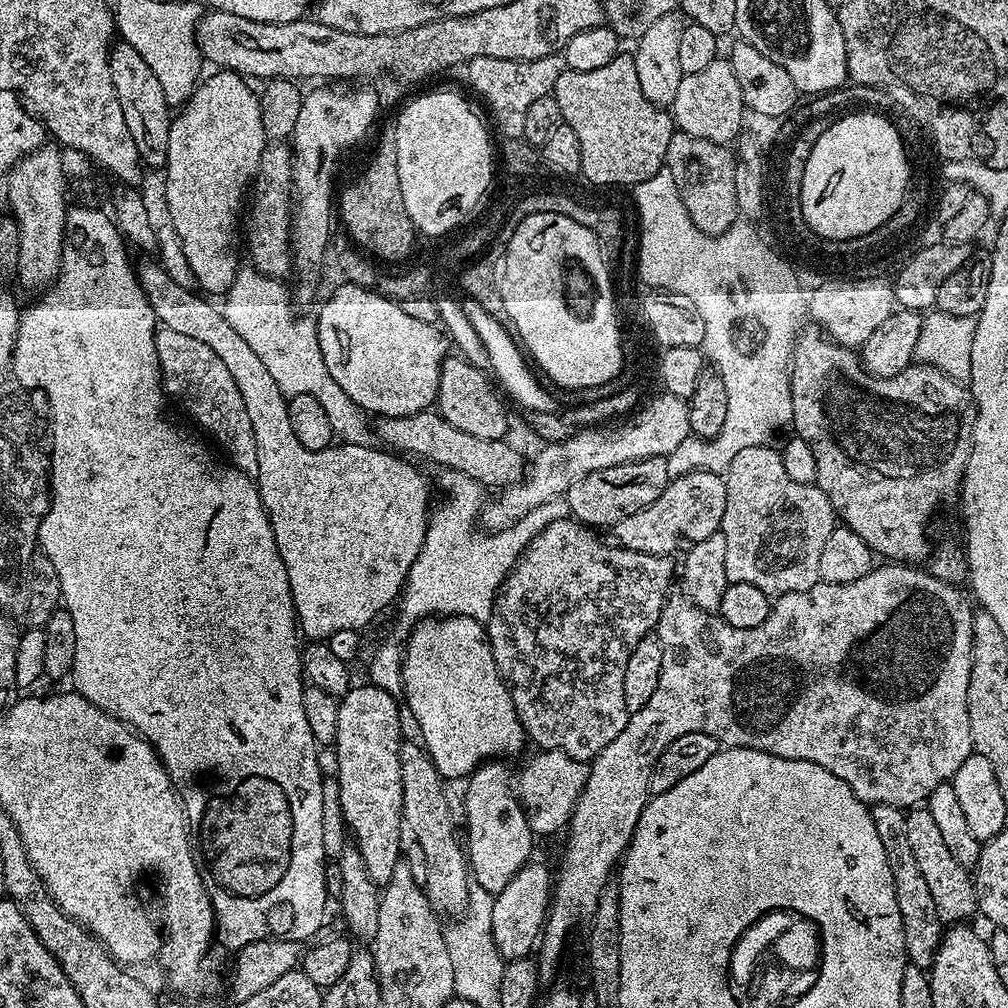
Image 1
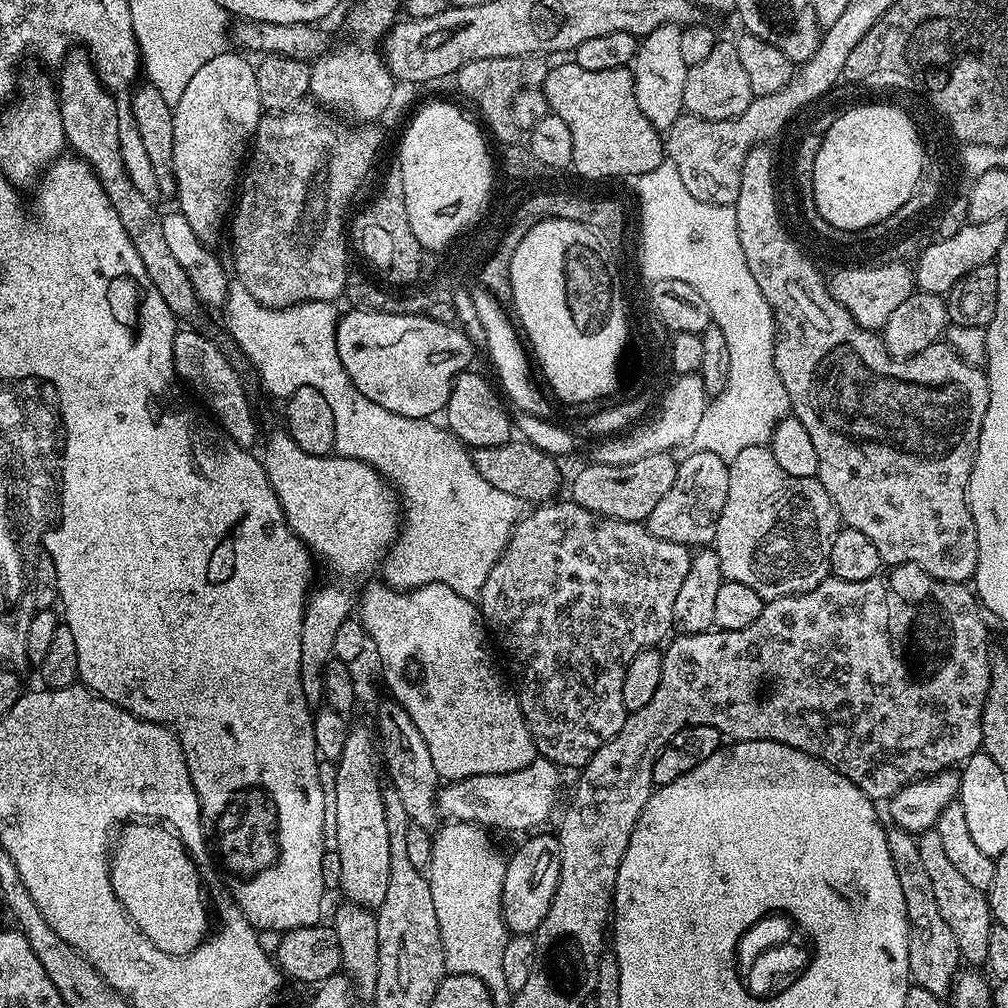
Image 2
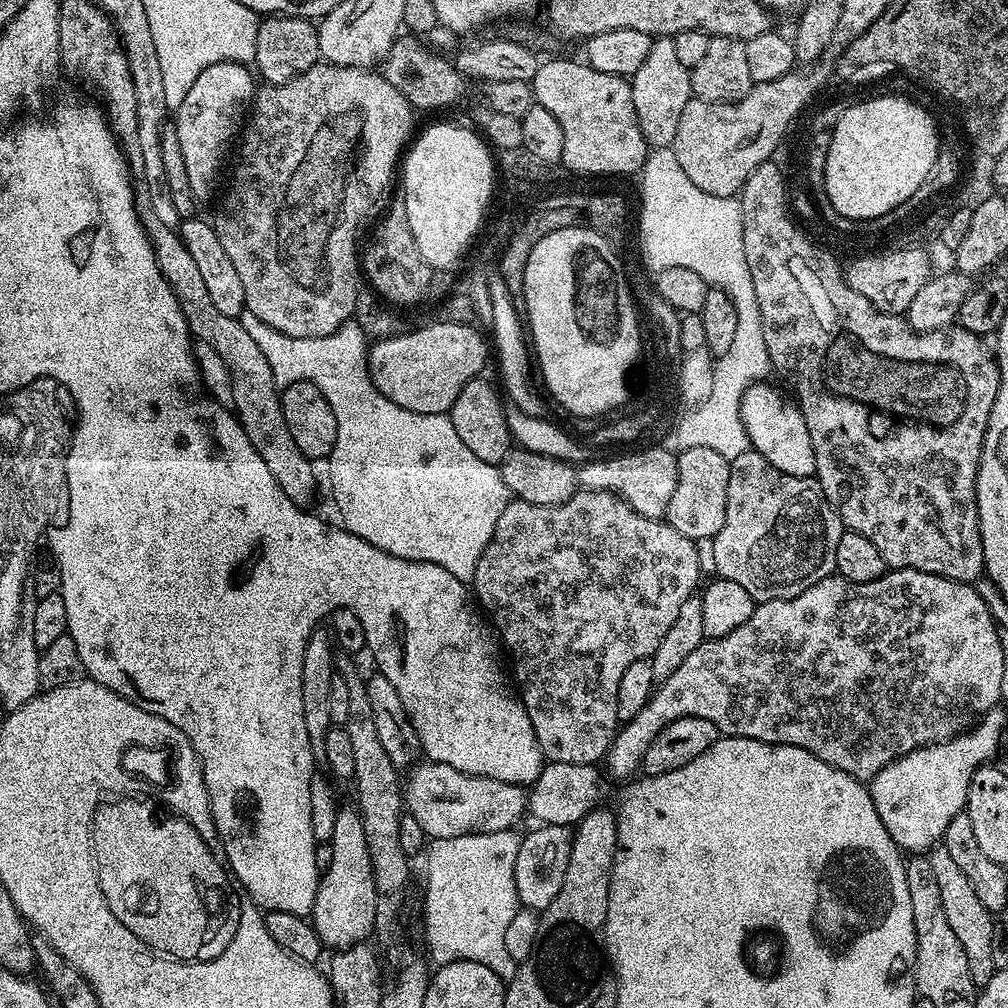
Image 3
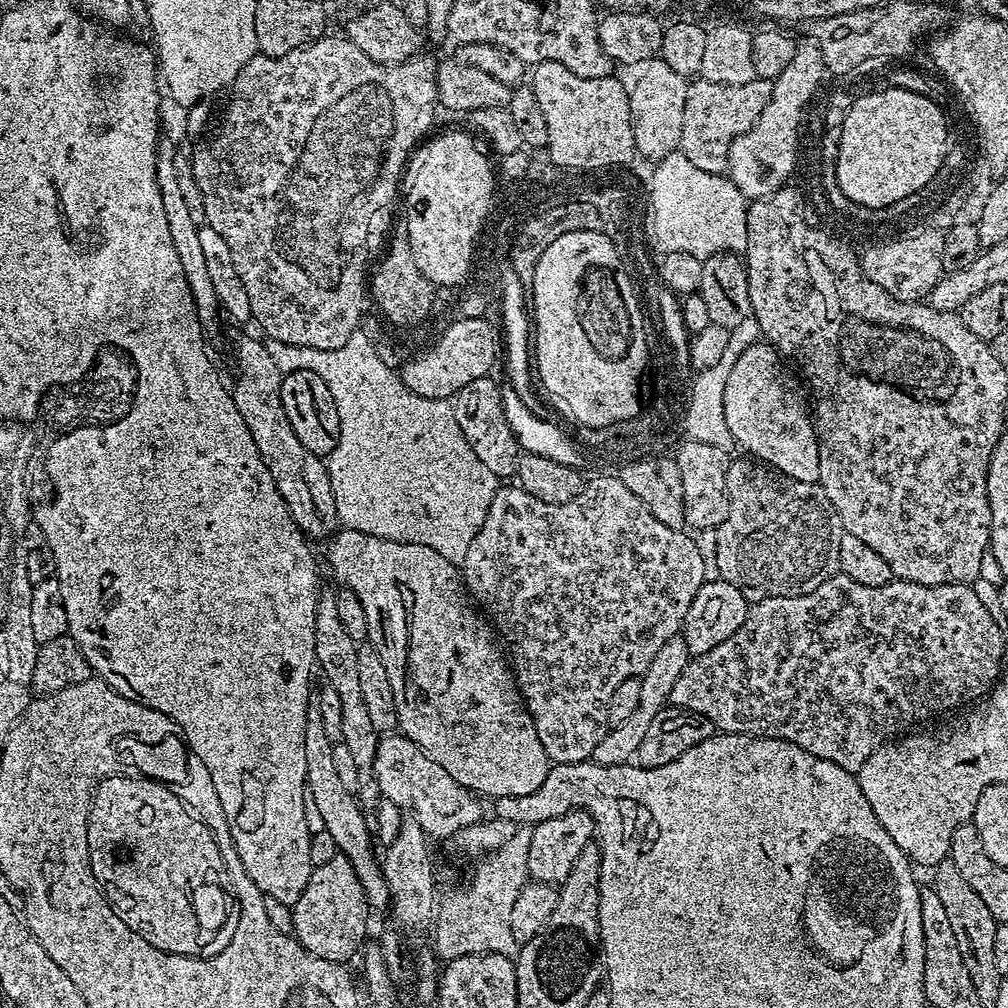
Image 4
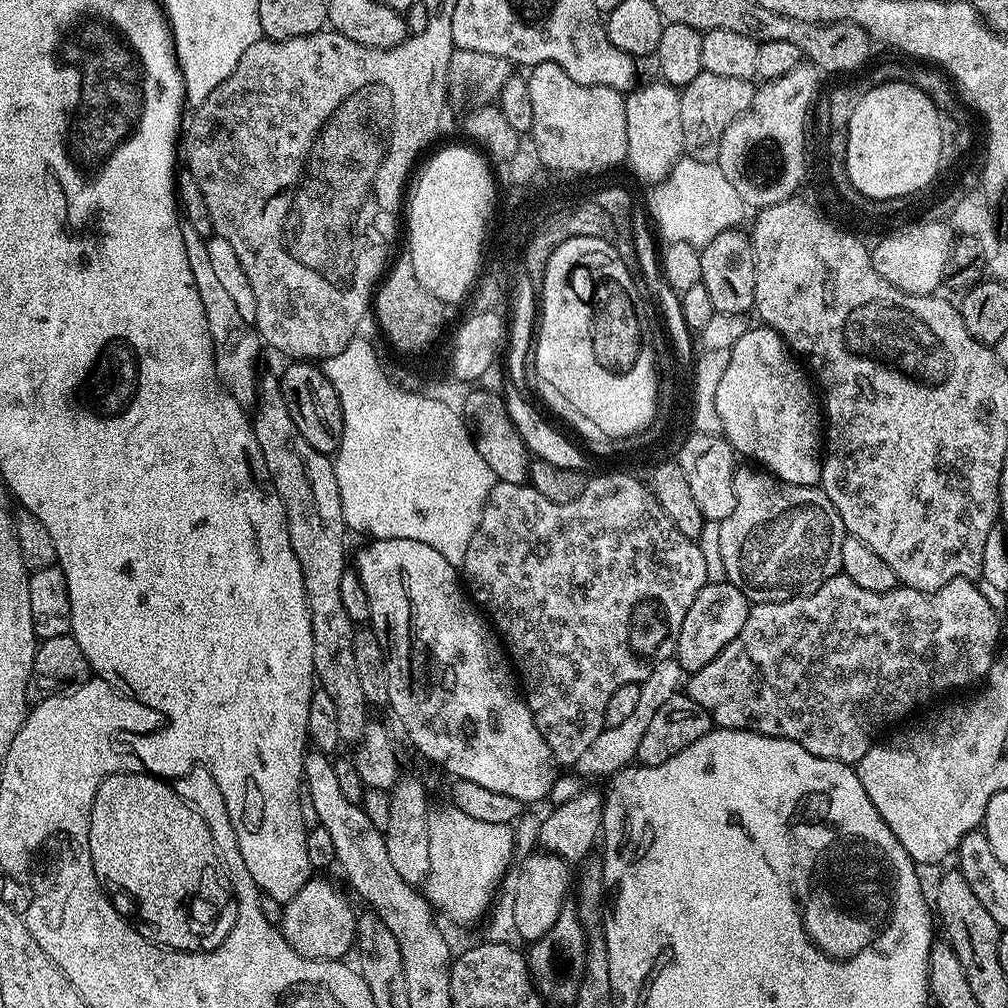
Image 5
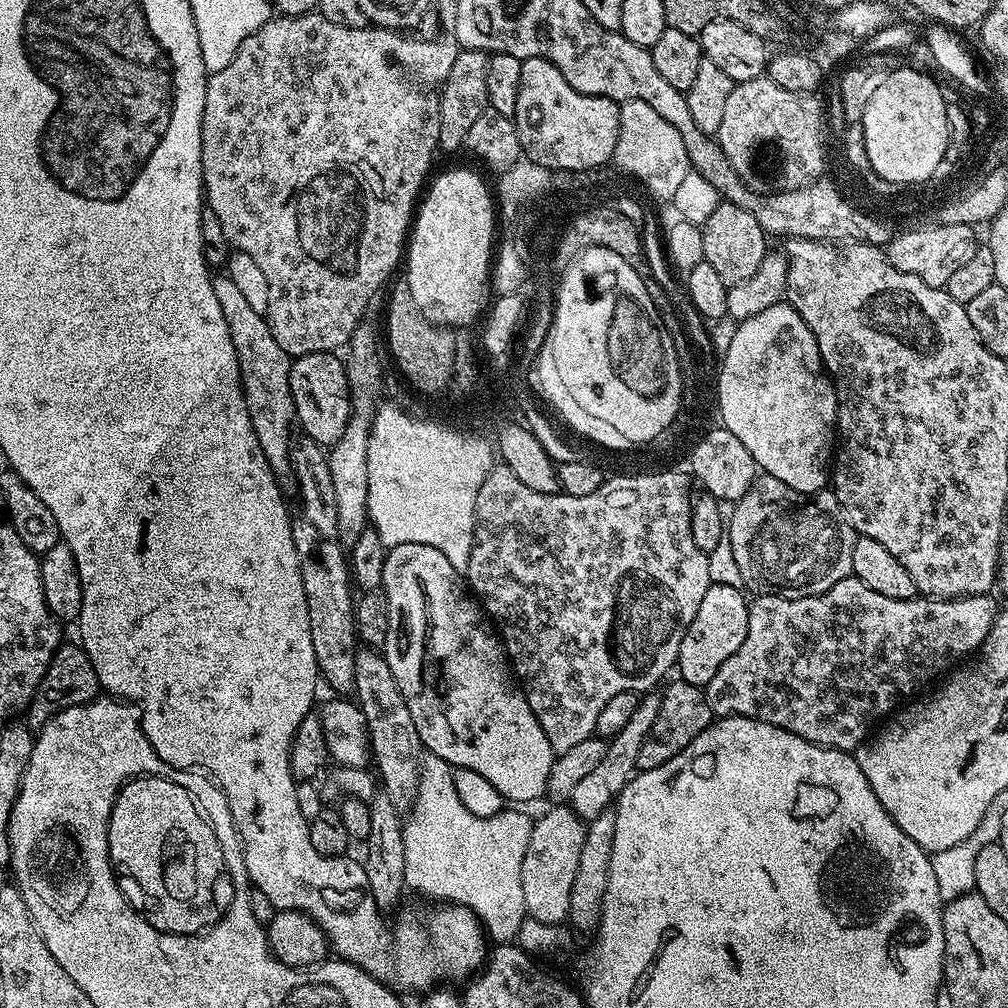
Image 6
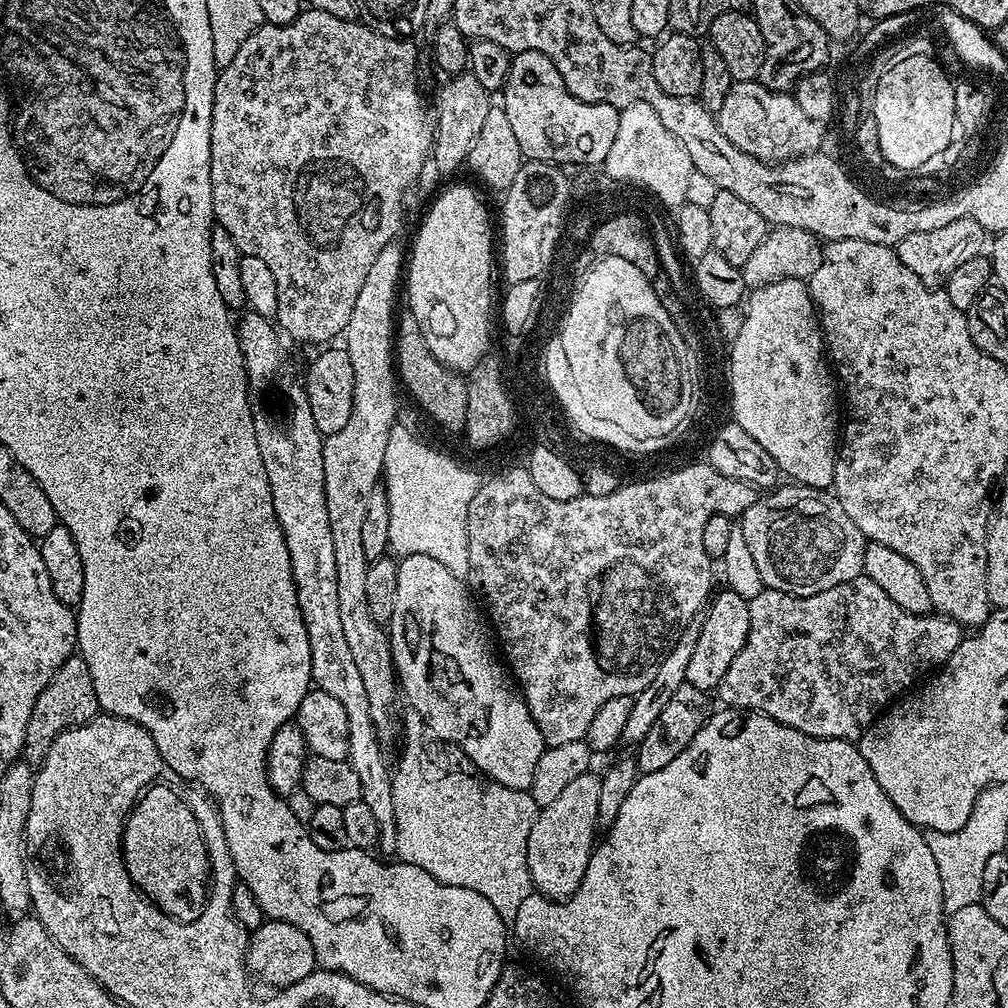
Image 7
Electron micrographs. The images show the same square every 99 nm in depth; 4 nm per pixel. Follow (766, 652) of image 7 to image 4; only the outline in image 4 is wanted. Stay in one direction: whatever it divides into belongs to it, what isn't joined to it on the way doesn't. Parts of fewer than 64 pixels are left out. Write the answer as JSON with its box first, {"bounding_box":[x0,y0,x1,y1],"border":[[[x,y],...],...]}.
{"bounding_box":[668,574,1004,774],"border":[[[837,574],[822,582],[822,586],[818,586],[818,590],[810,594],[755,601],[748,609],[746,622],[742,622],[742,626],[738,626],[738,630],[730,634],[726,642],[714,646],[714,650],[706,654],[689,659],[682,674],[678,674],[678,682],[674,682],[674,690],[670,690],[668,703],[674,708],[694,710],[694,714],[706,714],[706,718],[710,718],[710,722],[714,722],[714,726],[721,733],[737,732],[740,736],[765,736],[768,740],[785,740],[814,754],[818,760],[834,762],[834,766],[842,766],[842,770],[853,774],[859,773],[860,767],[864,765],[866,758],[870,758],[870,754],[874,754],[874,750],[878,750],[893,738],[923,725],[920,723],[935,712],[948,712],[967,700],[976,700],[979,696],[980,699],[987,697],[1001,679],[1000,667],[1004,664],[1004,632],[976,590],[967,584],[922,586],[909,580],[895,578],[886,586],[862,586],[859,582],[854,582],[854,578]]]}

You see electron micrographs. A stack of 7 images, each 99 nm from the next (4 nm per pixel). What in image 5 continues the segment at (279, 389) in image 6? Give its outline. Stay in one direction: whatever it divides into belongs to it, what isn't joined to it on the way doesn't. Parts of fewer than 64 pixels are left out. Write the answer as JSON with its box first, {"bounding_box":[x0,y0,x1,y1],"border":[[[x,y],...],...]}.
{"bounding_box":[182,227,262,410],"border":[[[182,227],[182,238],[186,258],[190,258],[190,274],[194,286],[198,286],[198,298],[202,298],[202,310],[206,310],[206,322],[212,339],[212,349],[216,355],[216,372],[220,375],[220,383],[229,394],[245,410],[255,409],[258,401],[258,376],[256,380],[256,363],[260,360],[262,341],[259,332],[242,314],[238,314],[238,306],[219,282],[210,262],[208,245],[205,237],[198,234],[193,228]]]}

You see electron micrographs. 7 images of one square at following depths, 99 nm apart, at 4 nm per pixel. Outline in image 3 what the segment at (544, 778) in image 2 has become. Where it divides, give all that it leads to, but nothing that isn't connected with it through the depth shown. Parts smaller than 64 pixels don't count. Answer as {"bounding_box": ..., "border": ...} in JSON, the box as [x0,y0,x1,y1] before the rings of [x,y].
{"bounding_box":[402,762,528,840],"border":[[[435,762],[417,763],[403,781],[402,795],[407,815],[413,816],[425,837],[432,840],[467,832],[507,832],[517,827],[520,815],[523,817],[528,807],[525,789],[519,784],[468,776],[462,770],[454,770],[454,766]]]}

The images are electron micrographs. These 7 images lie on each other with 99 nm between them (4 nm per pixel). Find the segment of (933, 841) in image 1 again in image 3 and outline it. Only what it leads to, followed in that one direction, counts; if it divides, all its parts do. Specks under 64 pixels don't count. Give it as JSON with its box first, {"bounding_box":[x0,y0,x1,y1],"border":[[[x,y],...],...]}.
{"bounding_box":[928,846,998,986],"border":[[[943,846],[931,849],[928,856],[930,866],[934,870],[934,875],[940,887],[942,906],[946,910],[946,918],[954,930],[954,935],[958,937],[958,942],[962,942],[962,951],[966,954],[966,963],[970,965],[970,978],[974,978],[977,986],[983,986],[990,982],[994,966],[994,930],[998,926],[993,913],[982,906],[978,894],[974,894],[974,886],[970,886],[970,878],[962,874],[962,869],[956,865],[952,855]]]}

